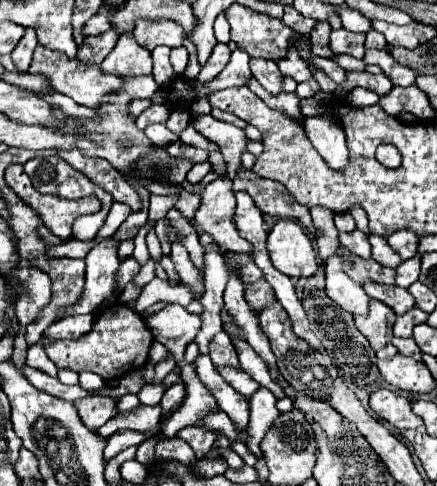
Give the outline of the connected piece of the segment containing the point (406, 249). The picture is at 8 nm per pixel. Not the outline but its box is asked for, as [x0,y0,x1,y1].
[387,230,419,260]

